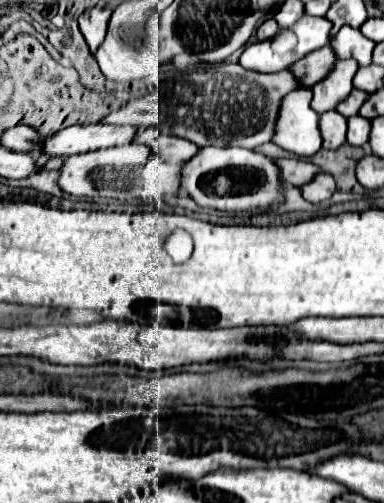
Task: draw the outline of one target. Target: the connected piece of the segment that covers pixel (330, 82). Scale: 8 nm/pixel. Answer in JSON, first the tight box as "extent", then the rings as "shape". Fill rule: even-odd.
{"extent":[311,60,359,114],"shape":[[[337,60],[333,64],[333,70],[311,88],[313,90],[311,108],[317,114],[323,114],[327,110],[335,110],[335,106],[341,100],[345,100],[345,96],[349,96],[349,92],[353,90],[351,80],[353,80],[357,68],[359,66],[355,60]]]}

